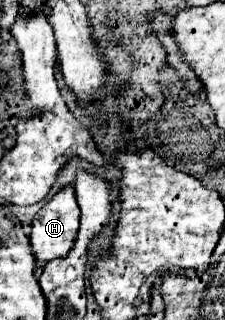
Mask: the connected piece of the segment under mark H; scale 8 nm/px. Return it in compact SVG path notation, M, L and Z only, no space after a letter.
M66 187L58 195L54 195L54 199L50 203L46 203L42 207L42 211L38 211L38 215L34 217L30 245L32 245L32 253L36 257L36 269L42 269L48 261L52 261L56 257L66 257L76 241L78 227L80 227L80 207L76 203L74 187Z

